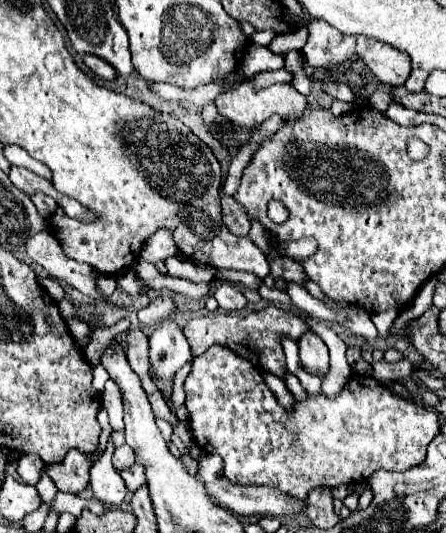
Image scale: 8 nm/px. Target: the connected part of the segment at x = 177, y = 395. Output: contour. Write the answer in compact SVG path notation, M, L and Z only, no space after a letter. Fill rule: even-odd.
M188 362L181 369L179 369L174 378L174 389L172 389L172 397L170 401L174 405L184 405L184 389L183 384L187 375L191 371L191 362Z

